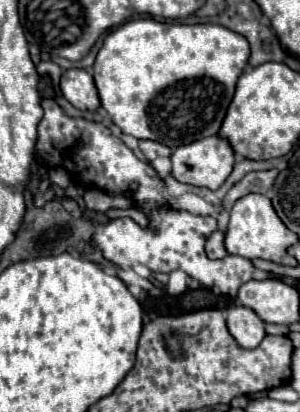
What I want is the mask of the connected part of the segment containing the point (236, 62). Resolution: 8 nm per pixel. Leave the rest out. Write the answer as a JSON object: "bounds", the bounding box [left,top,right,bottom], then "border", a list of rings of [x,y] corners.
{"bounds":[92,18,250,150],"border":[[[138,18],[138,20],[130,20],[130,22],[124,22],[120,24],[118,28],[114,28],[106,38],[104,38],[104,44],[96,56],[96,62],[92,66],[94,70],[94,82],[96,82],[96,88],[98,88],[98,94],[100,94],[100,102],[102,102],[102,108],[110,114],[112,122],[124,132],[124,134],[130,134],[138,140],[156,140],[156,142],[162,142],[166,144],[168,148],[176,150],[178,146],[182,144],[190,144],[194,140],[202,140],[202,138],[208,138],[208,136],[214,136],[218,134],[218,128],[226,116],[226,108],[234,96],[234,88],[236,88],[236,80],[238,76],[242,74],[244,66],[248,64],[248,56],[250,56],[250,48],[248,48],[248,40],[220,24],[194,24],[194,26],[188,26],[188,24],[166,24],[166,22],[156,22],[154,18]]]}

